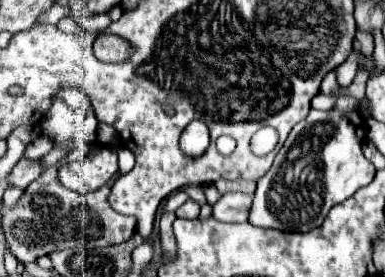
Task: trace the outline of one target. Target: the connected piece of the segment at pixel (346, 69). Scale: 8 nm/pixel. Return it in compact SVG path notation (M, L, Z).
M351 53L351 57L349 57L343 65L339 65L339 67L335 69L339 87L349 87L349 85L351 85L353 77L355 77L355 61L357 61L357 57L355 57L355 53Z

